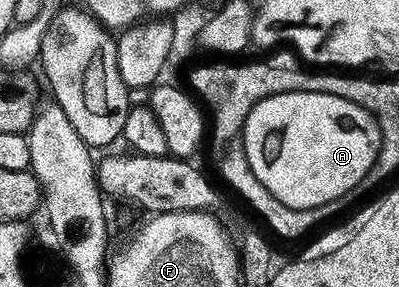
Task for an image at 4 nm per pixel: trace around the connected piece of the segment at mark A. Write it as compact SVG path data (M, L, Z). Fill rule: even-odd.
M320 90L275 94L258 102L247 114L247 122L241 127L240 147L245 149L247 162L267 186L267 190L285 208L314 208L323 206L343 194L347 194L371 170L381 149L381 126L377 117L347 98L327 94Z

